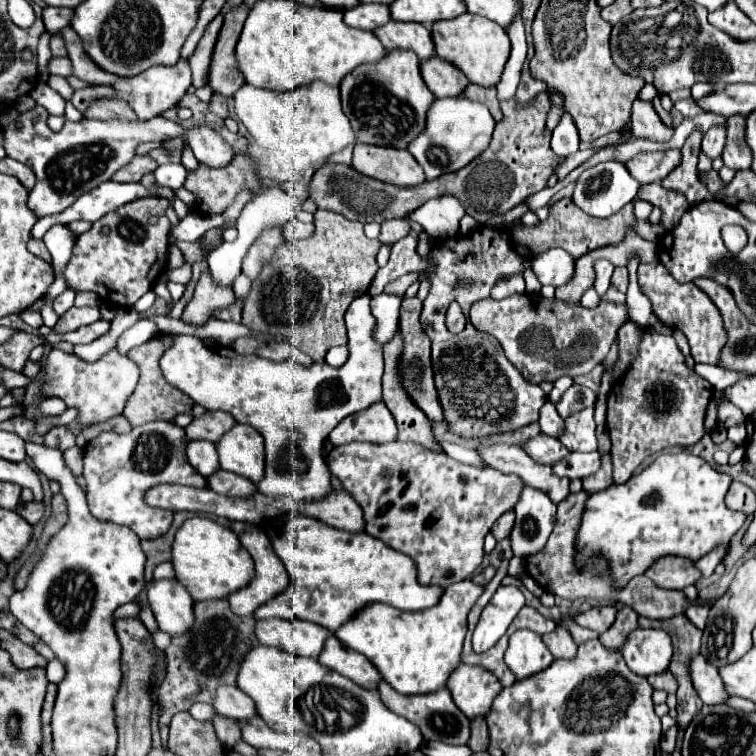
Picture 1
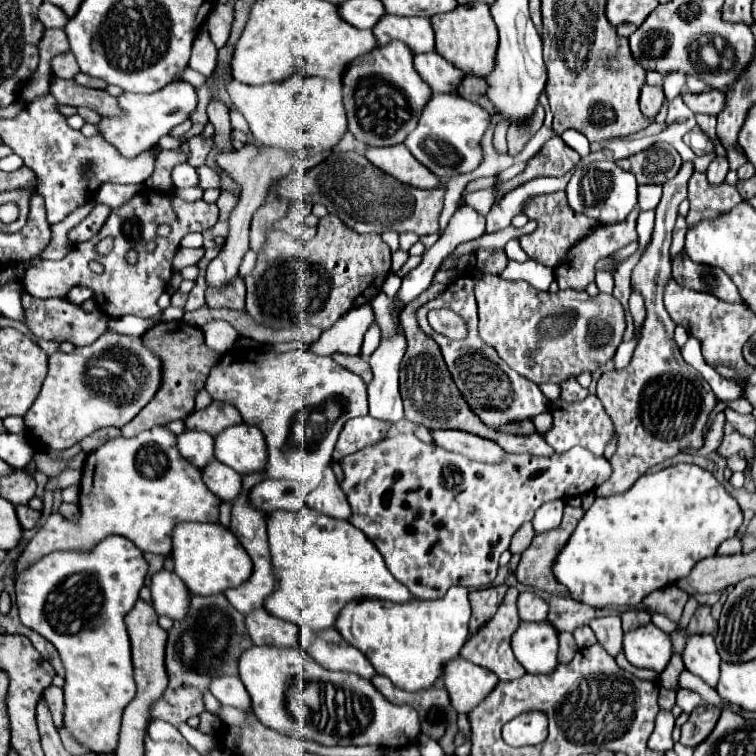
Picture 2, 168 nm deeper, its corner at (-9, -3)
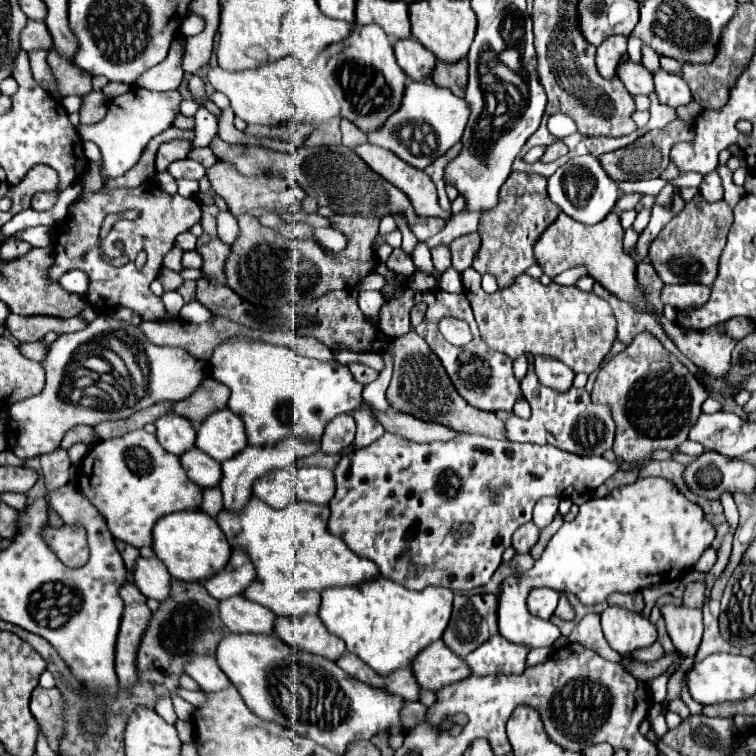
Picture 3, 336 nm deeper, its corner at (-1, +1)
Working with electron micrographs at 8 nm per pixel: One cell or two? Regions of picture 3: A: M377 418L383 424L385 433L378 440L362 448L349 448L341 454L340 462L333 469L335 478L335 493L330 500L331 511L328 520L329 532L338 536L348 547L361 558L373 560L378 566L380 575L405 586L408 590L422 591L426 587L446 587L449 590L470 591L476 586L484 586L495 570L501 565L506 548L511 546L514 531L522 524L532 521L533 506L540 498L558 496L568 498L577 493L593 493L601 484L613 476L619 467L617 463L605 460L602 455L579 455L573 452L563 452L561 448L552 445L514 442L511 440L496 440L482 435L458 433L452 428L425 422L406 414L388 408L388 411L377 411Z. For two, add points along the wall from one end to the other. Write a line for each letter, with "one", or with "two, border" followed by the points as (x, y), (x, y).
A: two, border (385, 431), (392, 431), (419, 442), (450, 441), (459, 433)

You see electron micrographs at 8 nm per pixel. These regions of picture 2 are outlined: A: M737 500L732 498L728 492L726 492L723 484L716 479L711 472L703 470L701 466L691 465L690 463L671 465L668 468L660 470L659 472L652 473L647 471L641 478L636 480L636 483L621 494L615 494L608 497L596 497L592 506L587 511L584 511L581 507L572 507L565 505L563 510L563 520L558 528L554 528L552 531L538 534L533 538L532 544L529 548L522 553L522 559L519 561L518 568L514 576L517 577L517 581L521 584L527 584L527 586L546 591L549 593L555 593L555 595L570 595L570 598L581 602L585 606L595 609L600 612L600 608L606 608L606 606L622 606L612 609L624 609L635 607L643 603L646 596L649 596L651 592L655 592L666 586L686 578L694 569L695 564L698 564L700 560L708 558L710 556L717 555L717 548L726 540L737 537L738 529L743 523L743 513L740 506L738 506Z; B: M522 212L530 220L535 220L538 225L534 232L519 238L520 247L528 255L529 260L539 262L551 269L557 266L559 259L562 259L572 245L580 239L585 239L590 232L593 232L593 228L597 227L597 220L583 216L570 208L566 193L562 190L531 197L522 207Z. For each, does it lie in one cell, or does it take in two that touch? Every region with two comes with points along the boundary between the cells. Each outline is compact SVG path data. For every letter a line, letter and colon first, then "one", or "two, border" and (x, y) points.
A: two, border (585, 511), (550, 564), (553, 576), (569, 594)
B: one

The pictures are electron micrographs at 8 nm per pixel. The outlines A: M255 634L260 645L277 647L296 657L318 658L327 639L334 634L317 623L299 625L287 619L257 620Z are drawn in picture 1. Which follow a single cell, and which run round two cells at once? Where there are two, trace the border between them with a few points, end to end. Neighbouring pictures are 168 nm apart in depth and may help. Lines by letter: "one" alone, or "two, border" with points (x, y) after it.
A: one

